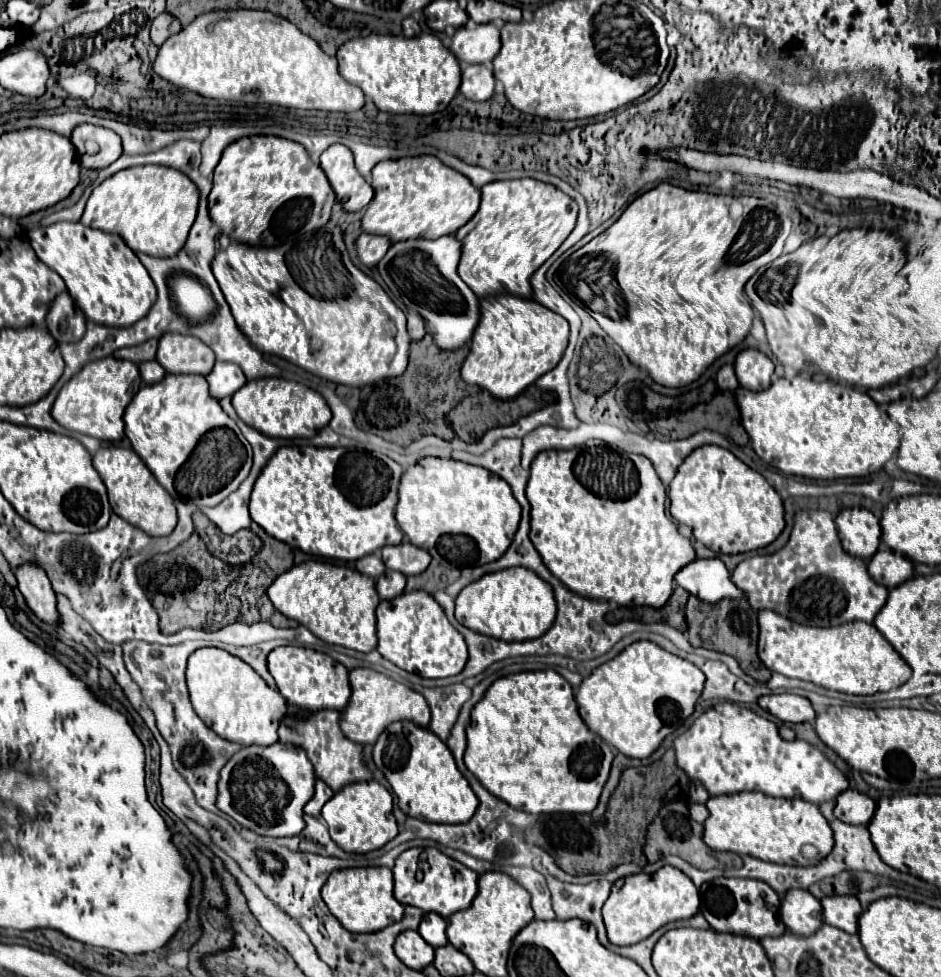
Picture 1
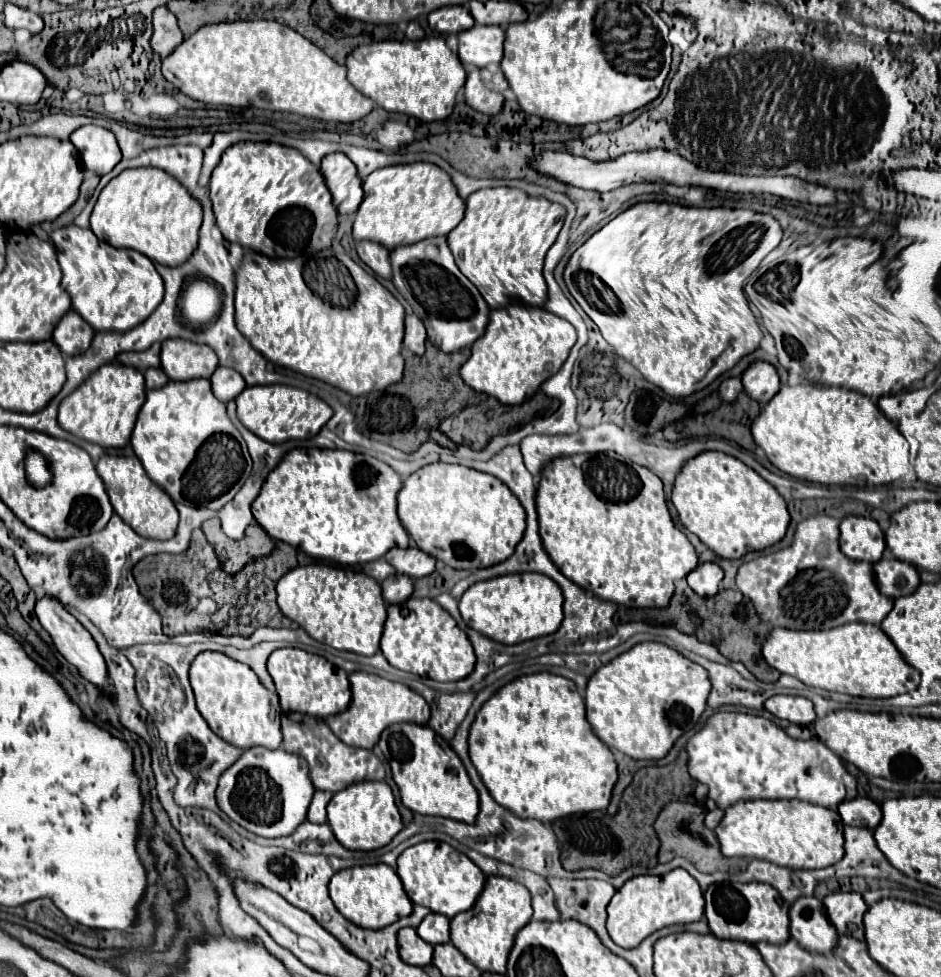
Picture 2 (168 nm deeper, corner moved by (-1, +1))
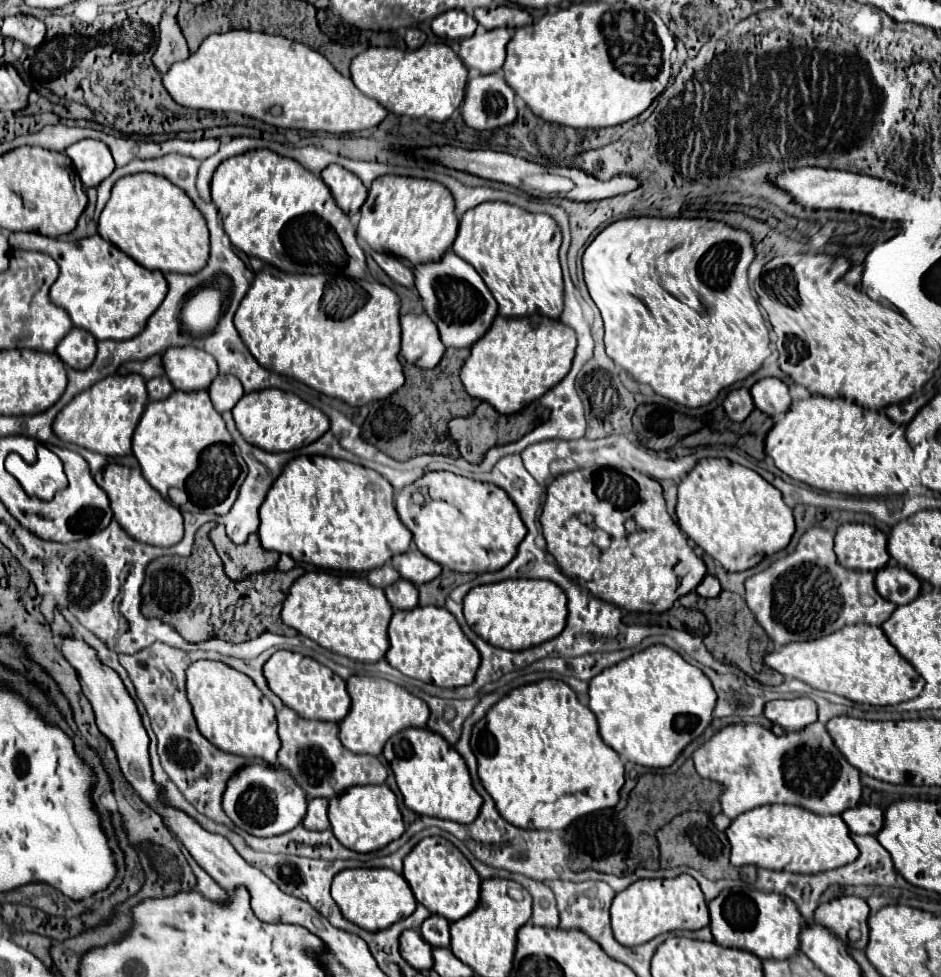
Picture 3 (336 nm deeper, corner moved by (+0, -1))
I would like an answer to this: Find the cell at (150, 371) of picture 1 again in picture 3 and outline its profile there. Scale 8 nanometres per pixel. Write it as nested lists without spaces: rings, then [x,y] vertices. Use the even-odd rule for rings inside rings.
[[[156,377],[156,379],[150,379],[148,383],[148,393],[150,393],[150,401],[160,401],[160,399],[166,399],[174,387],[170,383],[168,377]]]

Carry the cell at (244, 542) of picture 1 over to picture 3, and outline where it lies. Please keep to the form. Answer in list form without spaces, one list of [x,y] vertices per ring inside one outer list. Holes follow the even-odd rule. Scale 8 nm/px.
[[[224,525],[212,529],[210,539],[224,561],[226,575],[234,581],[240,581],[252,573],[274,569],[280,557],[276,551],[264,551],[258,535],[250,535],[244,545],[232,543],[224,531]]]

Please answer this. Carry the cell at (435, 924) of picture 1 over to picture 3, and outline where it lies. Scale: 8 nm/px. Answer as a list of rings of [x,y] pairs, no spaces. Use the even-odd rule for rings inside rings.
[[[430,915],[424,923],[422,923],[422,937],[426,939],[426,943],[430,943],[432,947],[450,947],[450,931],[448,931],[448,921],[440,915]]]

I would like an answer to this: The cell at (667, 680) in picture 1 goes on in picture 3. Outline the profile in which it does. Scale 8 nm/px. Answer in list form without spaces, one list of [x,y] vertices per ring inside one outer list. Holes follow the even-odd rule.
[[[652,645],[616,665],[608,671],[596,675],[590,681],[590,709],[594,711],[600,735],[606,745],[610,745],[618,755],[644,767],[670,767],[688,743],[698,739],[712,721],[712,711],[716,705],[716,691],[710,679],[694,665],[686,663],[676,651],[664,645]]]

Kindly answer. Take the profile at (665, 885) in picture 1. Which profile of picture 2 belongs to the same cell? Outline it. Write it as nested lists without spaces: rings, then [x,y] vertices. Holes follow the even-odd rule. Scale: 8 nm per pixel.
[[[673,869],[661,877],[657,875],[637,875],[625,881],[621,889],[615,891],[607,905],[607,931],[619,947],[637,947],[651,933],[675,925],[693,923],[703,917],[705,899],[697,881],[685,869]]]

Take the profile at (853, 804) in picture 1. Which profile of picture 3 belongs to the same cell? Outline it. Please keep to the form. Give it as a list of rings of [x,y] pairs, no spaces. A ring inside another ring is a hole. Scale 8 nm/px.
[[[858,805],[846,809],[842,813],[842,819],[852,833],[876,835],[884,827],[884,813],[878,807],[870,807],[870,805]]]

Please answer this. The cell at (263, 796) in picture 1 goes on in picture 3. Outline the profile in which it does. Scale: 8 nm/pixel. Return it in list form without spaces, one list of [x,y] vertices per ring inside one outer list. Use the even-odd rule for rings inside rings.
[[[252,763],[228,781],[224,791],[224,811],[242,831],[256,837],[276,837],[302,823],[306,815],[306,795],[284,767]]]

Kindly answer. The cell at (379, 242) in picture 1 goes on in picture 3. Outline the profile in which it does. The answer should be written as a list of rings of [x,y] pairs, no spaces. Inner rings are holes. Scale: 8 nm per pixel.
[[[372,253],[372,259],[400,285],[412,289],[414,287],[414,273],[410,267],[406,267],[400,259],[394,259],[392,255],[384,255],[384,253]]]

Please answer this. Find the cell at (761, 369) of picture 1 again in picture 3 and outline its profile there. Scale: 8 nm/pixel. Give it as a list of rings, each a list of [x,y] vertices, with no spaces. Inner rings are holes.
[[[774,377],[760,379],[750,389],[750,393],[752,393],[756,407],[762,413],[770,415],[772,419],[782,419],[792,405],[792,399],[788,395],[788,387],[780,379],[774,379]]]

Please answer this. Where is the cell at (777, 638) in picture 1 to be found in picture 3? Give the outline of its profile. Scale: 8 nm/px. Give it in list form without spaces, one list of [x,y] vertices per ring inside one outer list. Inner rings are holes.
[[[848,625],[832,635],[814,641],[788,643],[782,649],[764,657],[764,663],[788,677],[800,679],[814,689],[830,691],[868,705],[898,705],[918,697],[924,689],[924,679],[902,655],[888,643],[888,637],[874,625]]]

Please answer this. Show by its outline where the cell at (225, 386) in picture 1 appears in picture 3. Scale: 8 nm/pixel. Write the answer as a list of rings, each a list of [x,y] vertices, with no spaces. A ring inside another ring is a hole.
[[[218,375],[212,381],[212,385],[208,387],[208,393],[210,393],[212,405],[218,413],[230,411],[244,395],[242,383],[238,379],[234,379],[234,375]]]

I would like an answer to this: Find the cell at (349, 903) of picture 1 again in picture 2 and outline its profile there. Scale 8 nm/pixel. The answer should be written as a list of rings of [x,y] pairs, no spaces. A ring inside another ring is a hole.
[[[385,863],[361,865],[335,873],[329,881],[329,895],[339,909],[339,913],[357,927],[363,929],[383,929],[401,917],[407,917],[413,909],[399,875]]]

